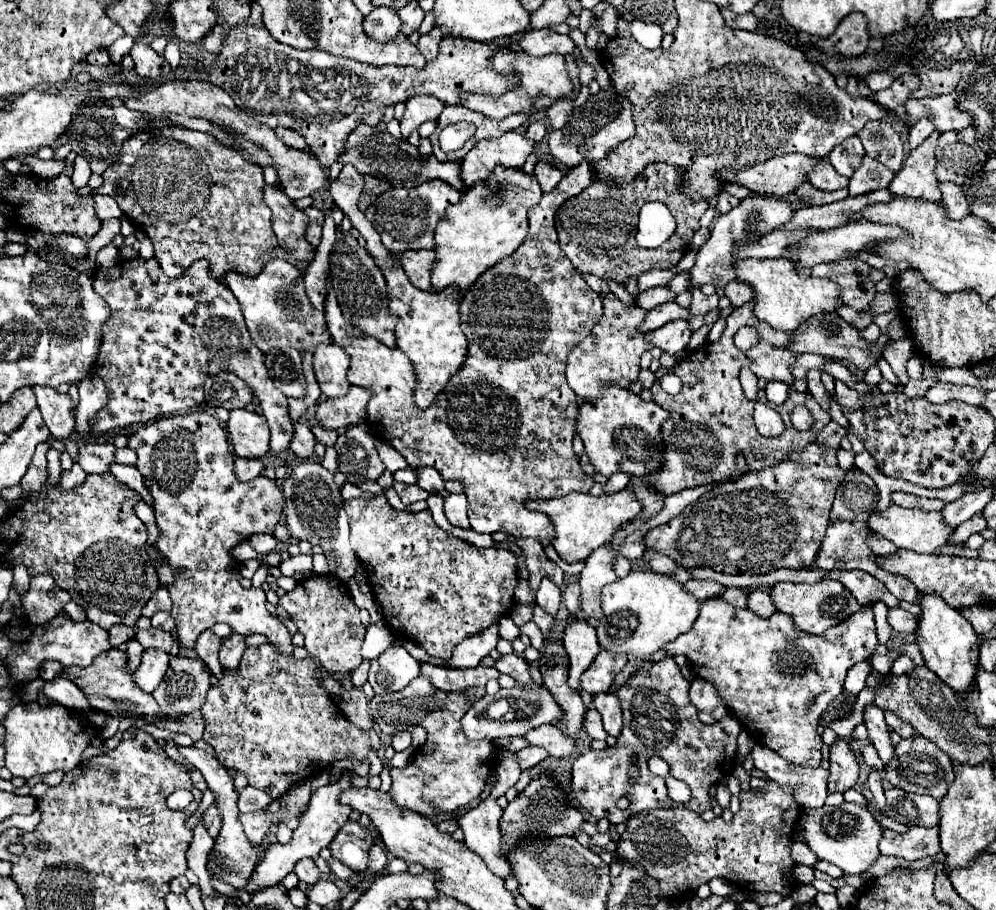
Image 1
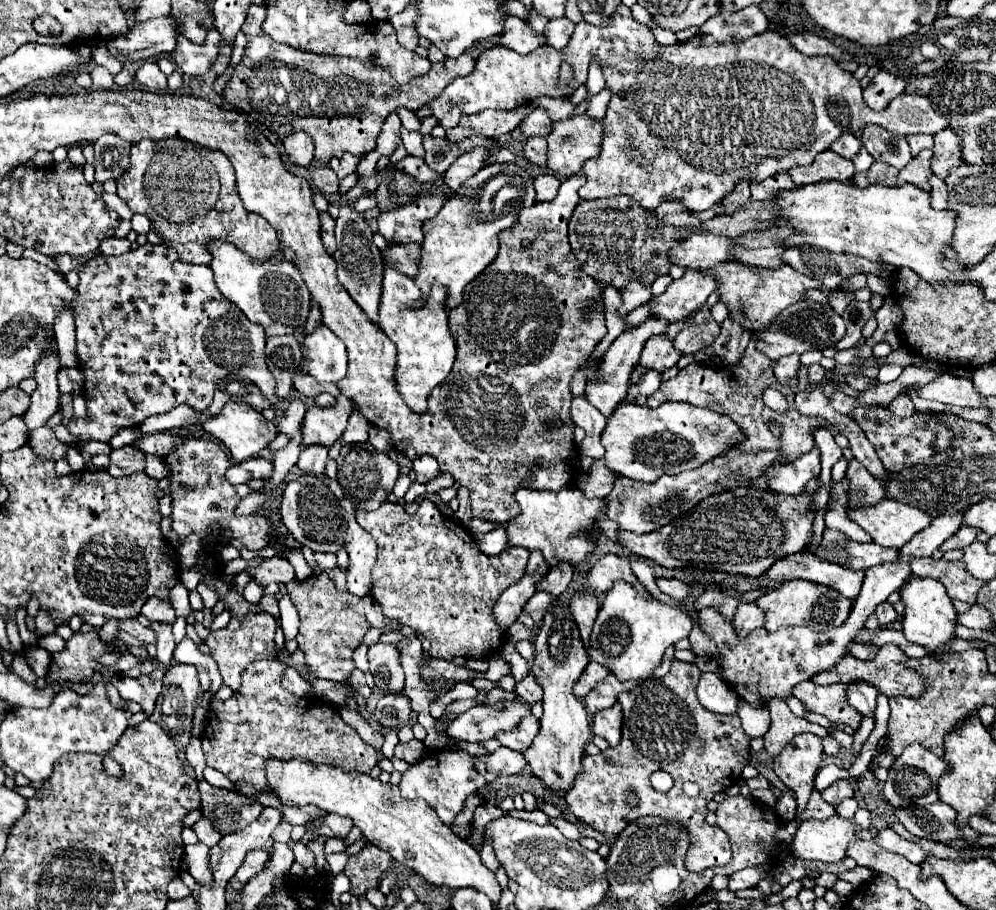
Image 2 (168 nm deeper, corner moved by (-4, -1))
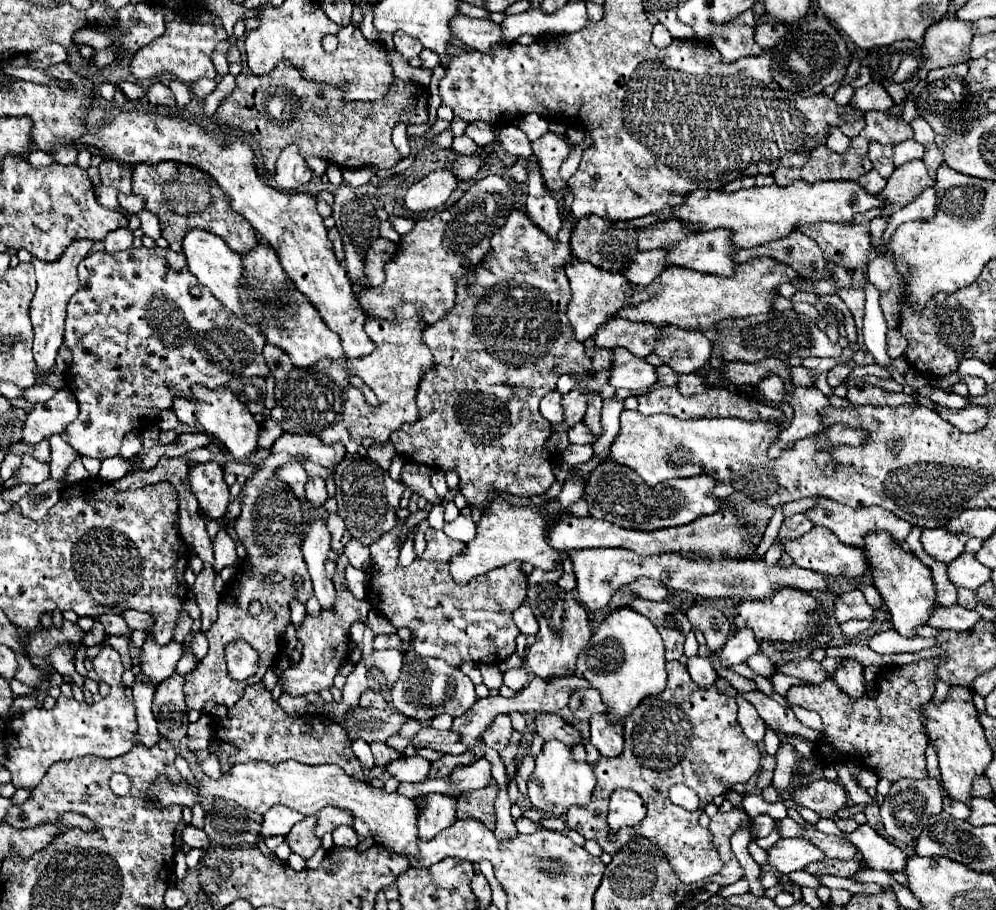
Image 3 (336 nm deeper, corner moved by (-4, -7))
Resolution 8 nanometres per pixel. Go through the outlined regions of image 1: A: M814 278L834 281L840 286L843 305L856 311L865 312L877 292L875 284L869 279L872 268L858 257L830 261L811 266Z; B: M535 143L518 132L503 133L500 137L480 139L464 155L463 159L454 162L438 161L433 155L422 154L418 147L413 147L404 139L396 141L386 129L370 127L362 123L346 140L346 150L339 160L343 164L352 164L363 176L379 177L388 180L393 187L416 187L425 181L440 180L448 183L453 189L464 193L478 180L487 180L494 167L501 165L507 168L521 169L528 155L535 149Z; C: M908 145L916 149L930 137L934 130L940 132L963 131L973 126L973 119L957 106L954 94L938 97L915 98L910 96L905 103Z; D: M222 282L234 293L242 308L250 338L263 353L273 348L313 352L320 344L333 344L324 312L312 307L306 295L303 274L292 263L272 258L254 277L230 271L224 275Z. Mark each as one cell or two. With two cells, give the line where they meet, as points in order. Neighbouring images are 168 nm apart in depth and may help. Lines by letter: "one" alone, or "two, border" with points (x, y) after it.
A: one
B: two, border (459, 161), (459, 176), (468, 187)
C: two, border (908, 129), (922, 117), (927, 118), (935, 129)
D: one

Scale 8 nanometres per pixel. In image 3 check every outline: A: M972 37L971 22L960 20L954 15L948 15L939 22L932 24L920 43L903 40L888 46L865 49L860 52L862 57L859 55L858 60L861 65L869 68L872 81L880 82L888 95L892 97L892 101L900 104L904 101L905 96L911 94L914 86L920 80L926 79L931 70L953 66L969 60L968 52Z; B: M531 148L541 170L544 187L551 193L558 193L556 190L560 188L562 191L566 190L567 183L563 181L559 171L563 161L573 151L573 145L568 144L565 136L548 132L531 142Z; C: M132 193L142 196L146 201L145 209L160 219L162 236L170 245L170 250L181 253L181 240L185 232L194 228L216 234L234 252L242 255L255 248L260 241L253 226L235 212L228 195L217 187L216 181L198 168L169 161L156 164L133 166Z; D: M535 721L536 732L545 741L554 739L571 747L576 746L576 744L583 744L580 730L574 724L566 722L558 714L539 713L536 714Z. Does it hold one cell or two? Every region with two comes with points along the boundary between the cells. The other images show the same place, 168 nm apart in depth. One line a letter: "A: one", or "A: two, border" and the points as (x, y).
A: one
B: one
C: one
D: one

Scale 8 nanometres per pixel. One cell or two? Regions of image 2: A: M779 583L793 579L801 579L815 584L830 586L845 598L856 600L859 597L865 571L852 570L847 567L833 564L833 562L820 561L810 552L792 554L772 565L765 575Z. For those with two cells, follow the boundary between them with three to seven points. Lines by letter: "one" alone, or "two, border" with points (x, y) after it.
A: one

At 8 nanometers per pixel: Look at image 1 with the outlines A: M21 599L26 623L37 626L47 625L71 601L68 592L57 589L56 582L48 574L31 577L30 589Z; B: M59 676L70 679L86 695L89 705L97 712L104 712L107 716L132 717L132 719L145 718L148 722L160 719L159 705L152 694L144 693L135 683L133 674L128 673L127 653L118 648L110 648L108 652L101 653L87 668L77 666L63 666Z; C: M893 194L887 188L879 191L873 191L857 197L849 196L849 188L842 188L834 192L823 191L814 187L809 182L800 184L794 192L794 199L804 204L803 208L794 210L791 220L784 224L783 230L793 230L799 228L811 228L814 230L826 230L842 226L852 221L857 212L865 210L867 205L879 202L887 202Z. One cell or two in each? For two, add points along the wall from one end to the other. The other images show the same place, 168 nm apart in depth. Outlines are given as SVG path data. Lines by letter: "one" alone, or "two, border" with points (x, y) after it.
A: one
B: one
C: two, border (849, 196), (833, 202), (804, 205)

